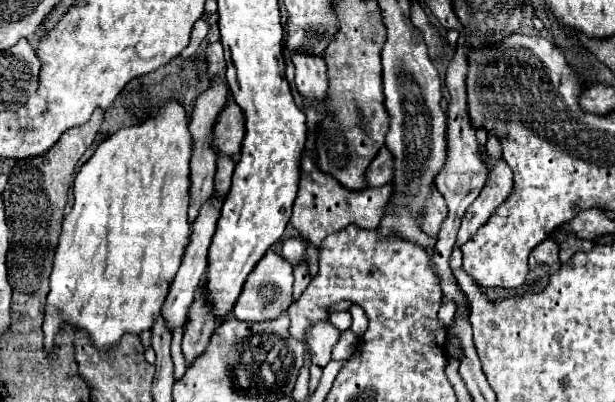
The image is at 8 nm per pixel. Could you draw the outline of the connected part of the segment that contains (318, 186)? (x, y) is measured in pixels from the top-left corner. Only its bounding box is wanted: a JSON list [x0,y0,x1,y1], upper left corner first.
[290,150,390,248]

